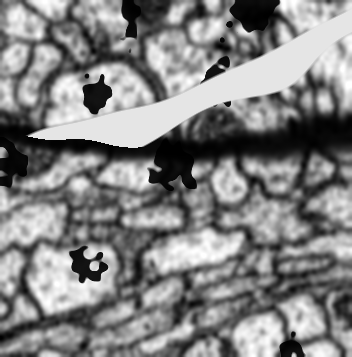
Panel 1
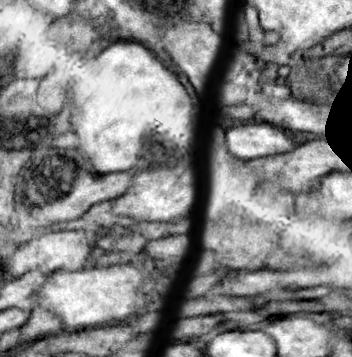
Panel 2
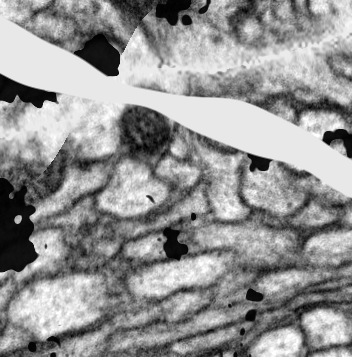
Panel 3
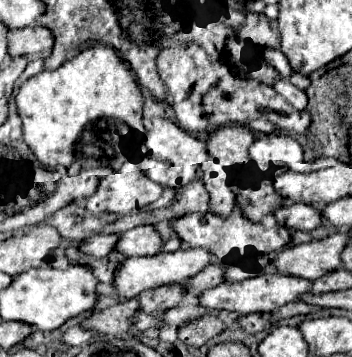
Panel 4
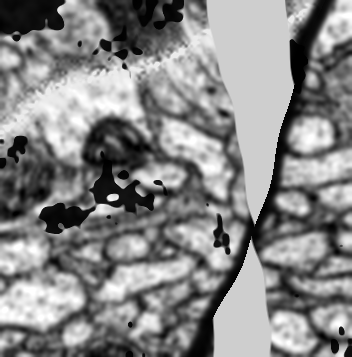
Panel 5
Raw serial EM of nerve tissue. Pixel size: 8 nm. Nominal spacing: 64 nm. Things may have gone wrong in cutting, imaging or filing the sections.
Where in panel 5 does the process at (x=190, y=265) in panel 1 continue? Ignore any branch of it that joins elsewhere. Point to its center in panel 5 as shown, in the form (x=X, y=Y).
(x=124, y=281)

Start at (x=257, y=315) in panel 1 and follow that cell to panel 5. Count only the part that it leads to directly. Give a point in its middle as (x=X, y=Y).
(x=289, y=332)

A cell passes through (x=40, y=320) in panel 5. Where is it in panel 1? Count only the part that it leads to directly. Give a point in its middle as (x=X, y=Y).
(x=56, y=279)

